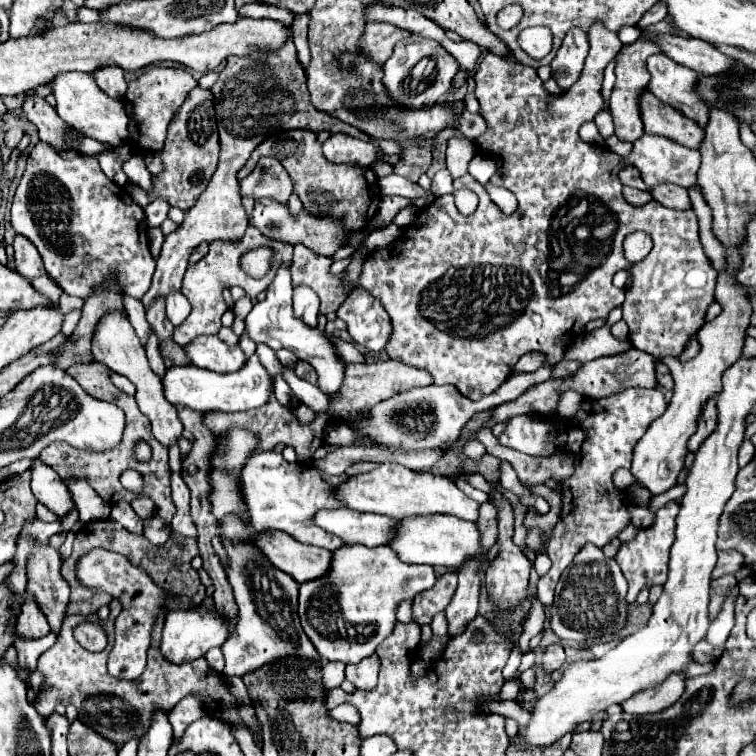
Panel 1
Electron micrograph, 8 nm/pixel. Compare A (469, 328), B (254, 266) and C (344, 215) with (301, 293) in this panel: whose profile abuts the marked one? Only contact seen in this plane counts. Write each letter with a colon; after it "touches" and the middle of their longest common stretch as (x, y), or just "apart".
A: touches (313, 291)
B: apart
C: apart

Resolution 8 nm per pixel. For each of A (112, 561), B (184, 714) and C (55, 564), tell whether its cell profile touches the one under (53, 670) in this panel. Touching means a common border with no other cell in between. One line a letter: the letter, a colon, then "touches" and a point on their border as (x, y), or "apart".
A: touches (114, 643)
B: touches (188, 696)
C: touches (61, 625)

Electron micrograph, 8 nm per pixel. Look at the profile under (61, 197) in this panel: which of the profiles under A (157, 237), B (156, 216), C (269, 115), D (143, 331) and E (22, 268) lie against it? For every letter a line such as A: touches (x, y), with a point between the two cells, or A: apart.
A: touches (148, 245)
B: touches (145, 219)
C: touches (151, 279)
D: touches (132, 297)
E: touches (37, 251)

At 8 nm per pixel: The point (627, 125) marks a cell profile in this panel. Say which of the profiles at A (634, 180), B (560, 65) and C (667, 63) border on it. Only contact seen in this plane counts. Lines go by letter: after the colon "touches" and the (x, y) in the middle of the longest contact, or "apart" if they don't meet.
A: apart
B: apart
C: touches (647, 68)

